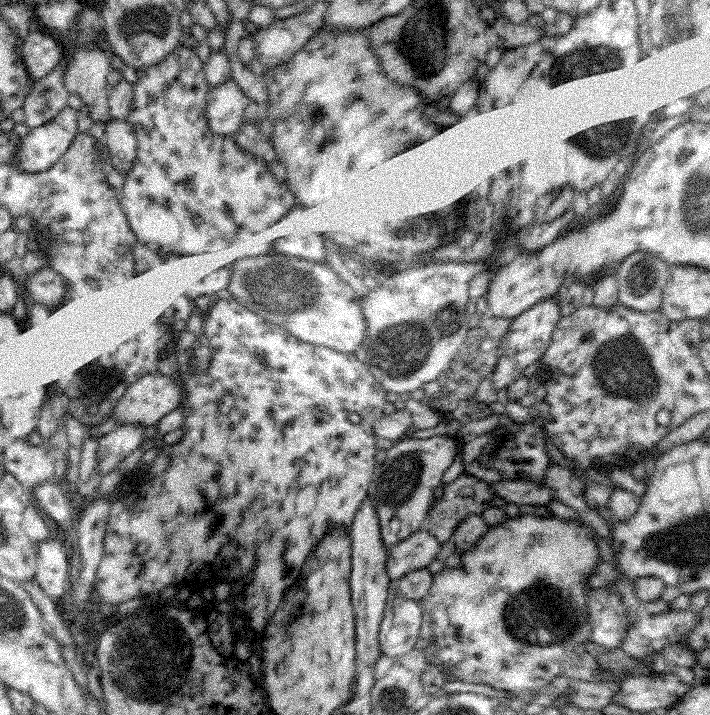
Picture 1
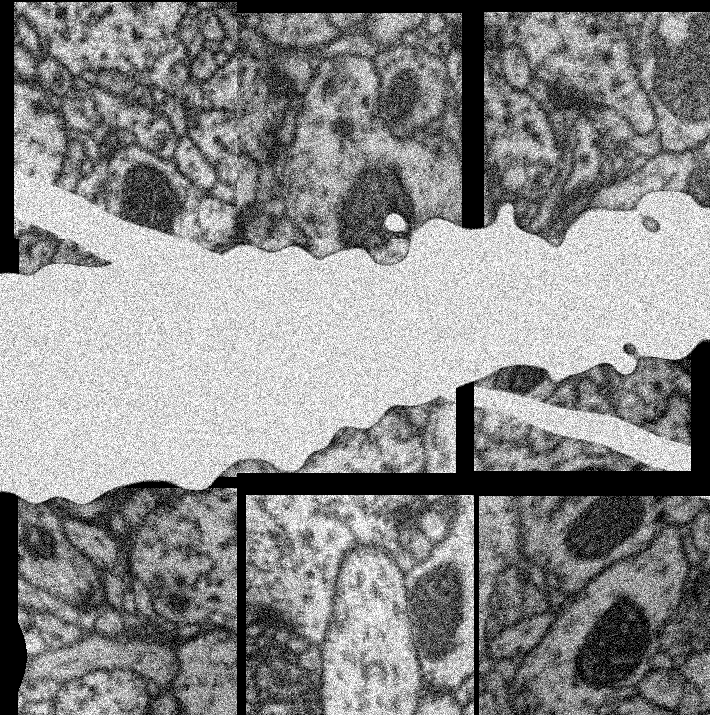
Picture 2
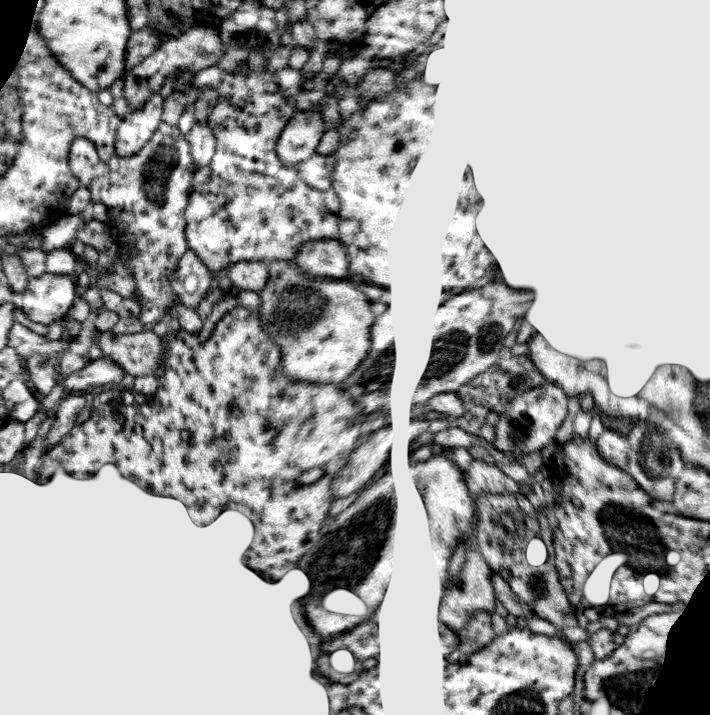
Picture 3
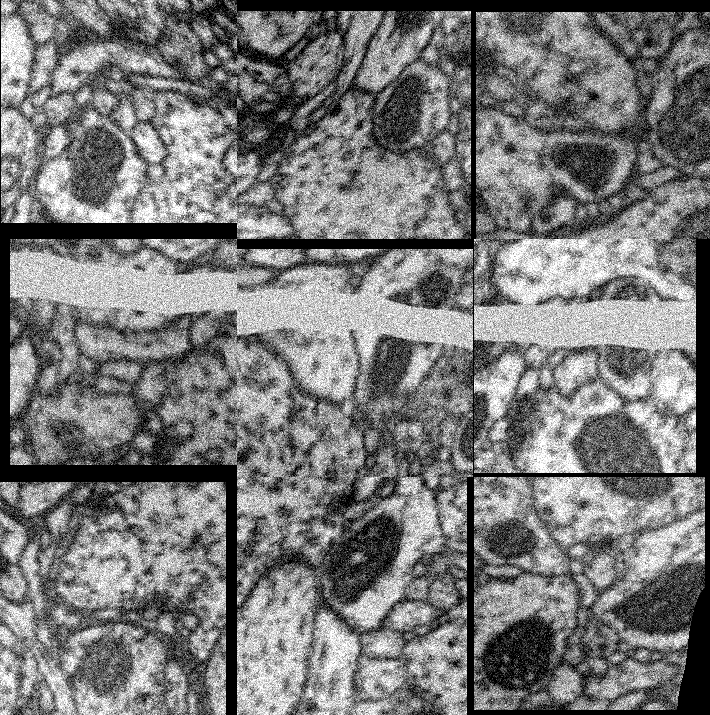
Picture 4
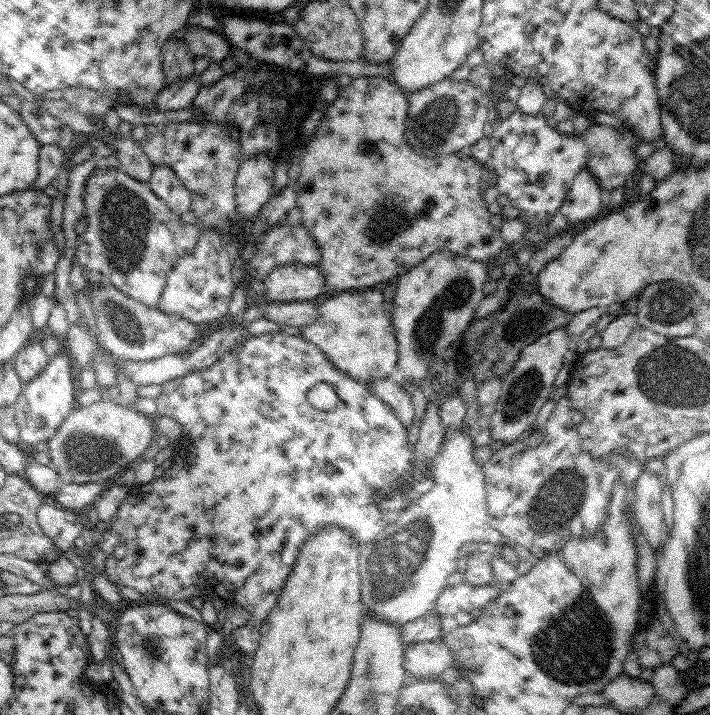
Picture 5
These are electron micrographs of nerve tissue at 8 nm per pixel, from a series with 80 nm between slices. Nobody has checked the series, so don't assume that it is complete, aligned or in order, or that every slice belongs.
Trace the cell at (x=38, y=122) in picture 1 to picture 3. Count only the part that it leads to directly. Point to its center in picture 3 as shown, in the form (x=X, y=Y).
(x=199, y=48)

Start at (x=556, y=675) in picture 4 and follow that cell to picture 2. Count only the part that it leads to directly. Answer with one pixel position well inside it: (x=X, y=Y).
(x=663, y=688)

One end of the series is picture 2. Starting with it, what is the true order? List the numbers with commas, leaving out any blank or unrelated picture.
2, 5, 4, 3, 1

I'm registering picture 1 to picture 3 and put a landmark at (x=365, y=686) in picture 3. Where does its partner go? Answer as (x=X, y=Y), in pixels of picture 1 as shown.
(x=436, y=598)

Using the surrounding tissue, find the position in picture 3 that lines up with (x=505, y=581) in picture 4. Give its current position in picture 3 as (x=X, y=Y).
(x=529, y=635)

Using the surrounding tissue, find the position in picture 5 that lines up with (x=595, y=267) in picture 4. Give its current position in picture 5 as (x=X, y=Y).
(x=632, y=277)

